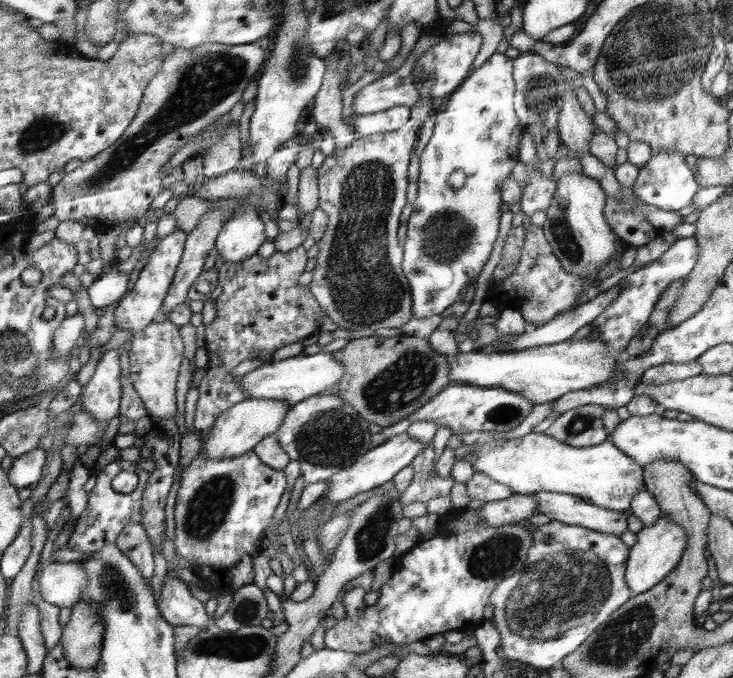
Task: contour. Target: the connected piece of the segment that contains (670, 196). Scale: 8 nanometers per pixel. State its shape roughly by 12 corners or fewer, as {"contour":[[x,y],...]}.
{"contour":[[680,153],[651,156],[638,199],[674,212],[692,204],[696,172]]}

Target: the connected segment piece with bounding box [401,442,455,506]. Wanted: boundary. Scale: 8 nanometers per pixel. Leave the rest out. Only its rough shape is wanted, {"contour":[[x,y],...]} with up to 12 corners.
{"contour":[[430,442],[411,462],[415,475],[403,493],[404,506],[450,496],[454,477],[433,471]]}

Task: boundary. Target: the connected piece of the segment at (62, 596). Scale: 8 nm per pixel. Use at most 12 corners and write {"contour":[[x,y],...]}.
{"contour":[[78,561],[42,570],[43,600],[60,608],[81,601],[88,576]]}

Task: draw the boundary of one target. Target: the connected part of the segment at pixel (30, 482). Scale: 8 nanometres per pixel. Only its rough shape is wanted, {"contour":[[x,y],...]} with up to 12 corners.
{"contour":[[40,447],[13,459],[7,477],[20,490],[41,479]]}

